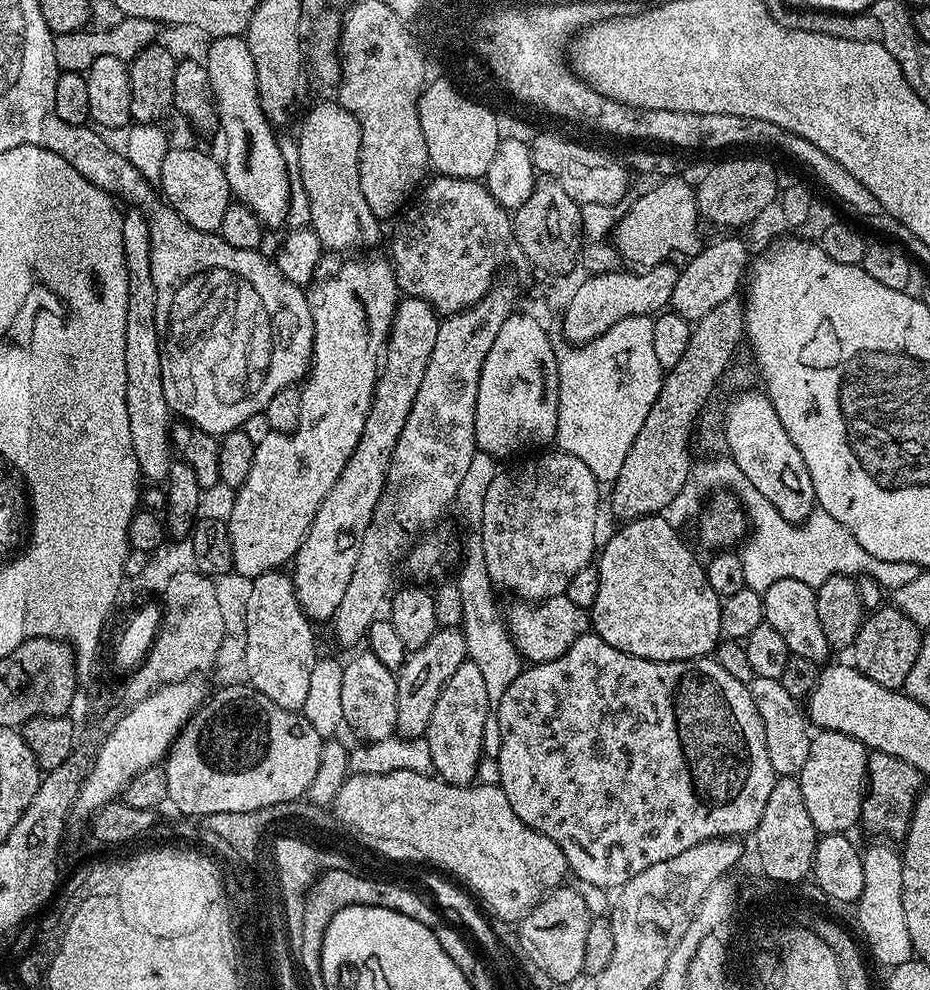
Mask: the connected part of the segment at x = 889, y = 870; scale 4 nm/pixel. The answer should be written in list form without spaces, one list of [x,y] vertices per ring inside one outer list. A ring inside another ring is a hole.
[[[876,842],[880,844],[872,844],[867,849],[866,847],[863,849],[862,855],[864,858],[864,861],[862,862],[862,874],[864,877],[862,878],[862,894],[860,895],[860,899],[856,901],[854,905],[854,911],[856,911],[856,924],[858,927],[860,927],[860,932],[862,935],[865,936],[866,939],[868,939],[868,948],[867,951],[870,953],[872,951],[872,956],[874,959],[877,960],[880,964],[885,964],[885,969],[891,970],[894,968],[897,968],[902,962],[906,962],[907,960],[913,959],[914,953],[912,951],[912,943],[910,942],[910,930],[906,926],[906,910],[902,910],[902,856],[899,851],[896,852],[891,843],[888,842]]]

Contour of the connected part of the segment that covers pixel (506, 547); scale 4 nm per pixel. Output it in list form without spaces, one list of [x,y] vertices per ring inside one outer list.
[[[563,450],[547,452],[533,455],[528,458],[533,460],[517,468],[497,471],[483,503],[481,538],[490,578],[497,589],[505,588],[524,602],[565,595],[570,578],[574,578],[578,570],[589,567],[598,552],[596,515],[600,512],[600,481],[590,474],[590,466],[586,466],[582,458],[574,458]]]

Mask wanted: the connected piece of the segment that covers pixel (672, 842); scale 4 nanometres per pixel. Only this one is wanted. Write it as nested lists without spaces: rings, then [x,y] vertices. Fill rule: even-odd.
[[[585,634],[582,638],[578,638],[578,642],[574,642],[574,646],[570,646],[570,650],[566,650],[566,654],[562,654],[558,659],[545,664],[532,664],[525,667],[514,679],[514,682],[507,687],[506,694],[503,694],[499,703],[494,707],[494,713],[498,718],[499,733],[501,734],[501,749],[494,757],[494,763],[496,763],[494,768],[500,773],[498,786],[504,791],[506,798],[510,798],[510,806],[514,806],[514,814],[518,814],[518,818],[522,818],[522,822],[526,822],[526,826],[530,826],[538,834],[546,834],[546,838],[550,838],[556,843],[558,850],[562,850],[562,854],[566,858],[569,873],[577,881],[593,883],[594,886],[605,890],[619,890],[623,884],[630,882],[630,878],[634,878],[634,874],[642,874],[642,870],[646,870],[648,866],[654,866],[654,862],[666,862],[666,858],[674,858],[674,854],[682,854],[682,850],[690,850],[692,846],[698,846],[707,840],[744,838],[747,832],[748,835],[755,833],[758,822],[762,818],[762,810],[766,810],[766,802],[770,802],[770,790],[774,790],[778,779],[776,772],[770,766],[770,754],[766,754],[766,730],[762,730],[762,714],[758,714],[758,706],[754,706],[751,687],[738,682],[738,678],[726,674],[726,670],[722,670],[722,666],[718,666],[715,658],[671,660],[670,662],[647,660],[646,658],[638,658],[634,654],[626,654],[622,650],[610,646],[601,636]]]

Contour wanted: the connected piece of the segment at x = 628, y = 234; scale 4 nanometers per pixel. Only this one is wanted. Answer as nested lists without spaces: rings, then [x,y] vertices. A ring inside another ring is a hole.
[[[677,174],[654,183],[656,185],[649,192],[642,193],[632,205],[627,205],[624,216],[617,222],[614,229],[614,247],[625,261],[628,259],[632,264],[640,264],[632,266],[647,270],[656,264],[665,263],[672,258],[668,256],[674,255],[675,252],[681,252],[684,258],[691,258],[700,253],[702,239],[700,240],[700,232],[696,229],[696,220],[698,221],[696,188],[692,184],[688,185],[682,177],[683,175]]]

